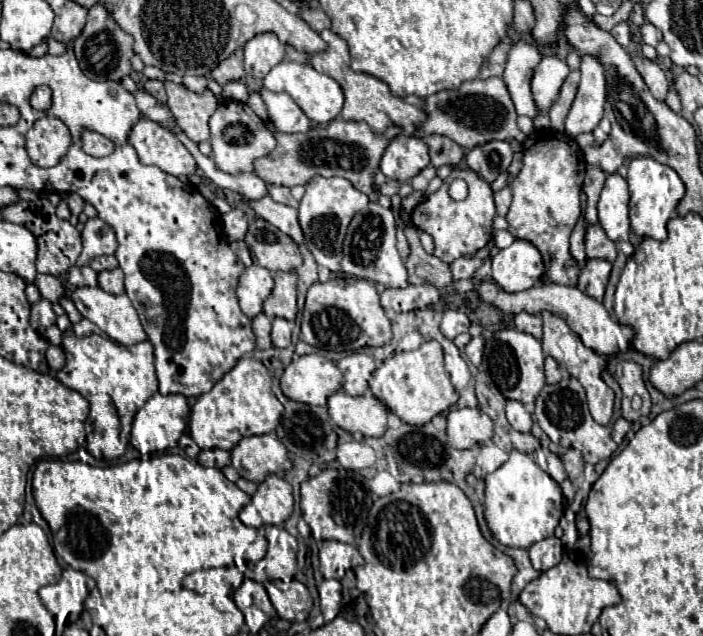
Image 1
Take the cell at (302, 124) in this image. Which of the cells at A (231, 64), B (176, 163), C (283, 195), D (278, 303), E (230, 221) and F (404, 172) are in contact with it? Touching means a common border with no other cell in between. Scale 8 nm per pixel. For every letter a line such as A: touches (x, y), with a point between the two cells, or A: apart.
A: apart
B: apart
C: apart
D: apart
E: apart
F: apart

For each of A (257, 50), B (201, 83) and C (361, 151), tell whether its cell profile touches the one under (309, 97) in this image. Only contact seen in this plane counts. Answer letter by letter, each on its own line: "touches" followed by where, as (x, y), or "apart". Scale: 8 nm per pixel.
A: touches (271, 69)
B: apart
C: touches (327, 123)

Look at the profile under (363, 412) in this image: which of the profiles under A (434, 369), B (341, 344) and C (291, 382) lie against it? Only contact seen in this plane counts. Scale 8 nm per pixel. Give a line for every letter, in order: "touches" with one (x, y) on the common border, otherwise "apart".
A: touches (379, 400)
B: apart
C: touches (331, 394)

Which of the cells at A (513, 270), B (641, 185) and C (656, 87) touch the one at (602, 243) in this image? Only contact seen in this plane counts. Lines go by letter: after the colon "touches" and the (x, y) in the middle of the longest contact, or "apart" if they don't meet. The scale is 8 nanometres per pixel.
A: apart
B: apart
C: apart

